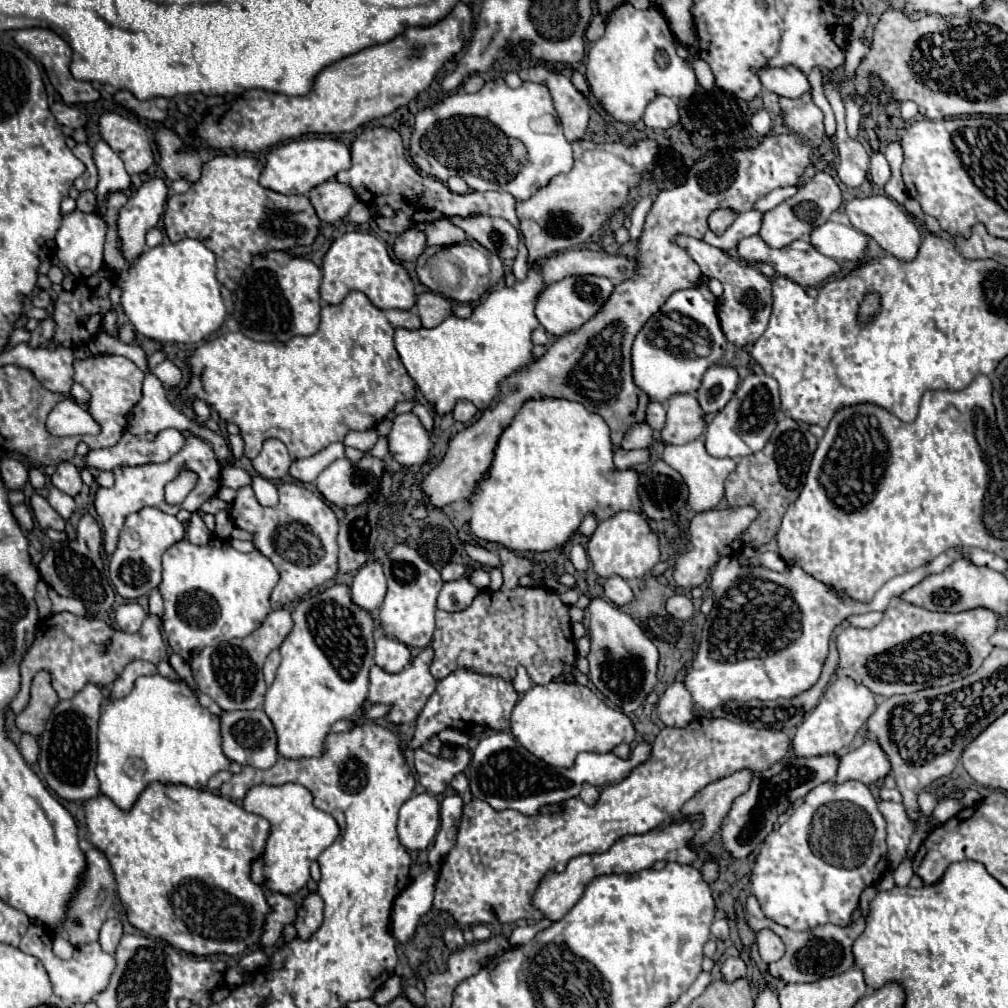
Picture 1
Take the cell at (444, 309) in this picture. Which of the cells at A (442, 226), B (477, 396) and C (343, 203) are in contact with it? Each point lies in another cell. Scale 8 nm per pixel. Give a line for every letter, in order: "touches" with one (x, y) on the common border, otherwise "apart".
A: apart
B: touches (439, 324)
C: apart

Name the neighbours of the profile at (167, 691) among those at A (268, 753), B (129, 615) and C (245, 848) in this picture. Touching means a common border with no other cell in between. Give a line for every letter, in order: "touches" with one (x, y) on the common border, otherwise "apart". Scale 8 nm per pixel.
A: touches (221, 741)
B: apart
C: touches (143, 791)

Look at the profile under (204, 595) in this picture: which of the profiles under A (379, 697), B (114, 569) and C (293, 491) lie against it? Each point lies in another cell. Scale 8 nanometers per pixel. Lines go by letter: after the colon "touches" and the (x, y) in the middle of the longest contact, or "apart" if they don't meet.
A: apart
B: touches (161, 558)
C: touches (275, 567)

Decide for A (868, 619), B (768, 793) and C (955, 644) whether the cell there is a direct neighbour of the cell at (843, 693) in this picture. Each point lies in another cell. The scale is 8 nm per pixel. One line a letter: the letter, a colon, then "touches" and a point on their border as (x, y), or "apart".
A: apart
B: touches (814, 755)
C: touches (860, 684)

